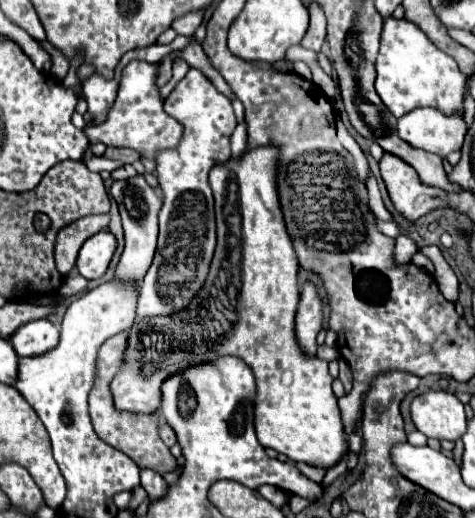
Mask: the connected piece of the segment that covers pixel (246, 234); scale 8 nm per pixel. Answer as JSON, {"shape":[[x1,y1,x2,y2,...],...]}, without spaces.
{"shape":[[259,147,255,151,247,149,239,161,229,159,227,165,217,165,211,171,209,183,215,197,217,247,209,265,209,275,185,311,149,319,137,317,133,321,127,335,127,351,123,355,123,363,111,381,111,395,117,411,149,415,159,409,161,383,171,377,171,373,177,373,189,365,211,363,223,355,239,357,251,367,255,375,255,433,259,443,287,455,295,463,303,461,329,469,347,451,347,441,343,439,343,423,337,397,331,391,333,377,327,371,327,361,305,355,295,337,299,263,295,259,287,229,283,227,279,197,275,195,273,167,277,153,279,151,275,151,275,147]]}

